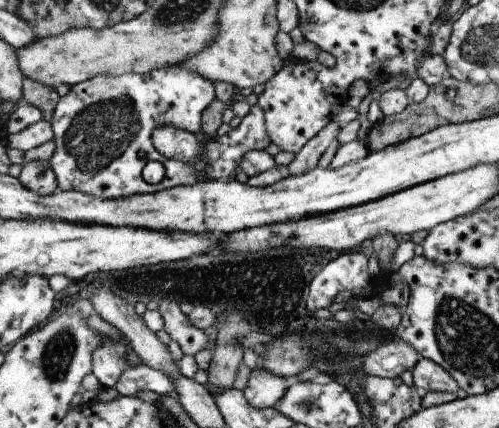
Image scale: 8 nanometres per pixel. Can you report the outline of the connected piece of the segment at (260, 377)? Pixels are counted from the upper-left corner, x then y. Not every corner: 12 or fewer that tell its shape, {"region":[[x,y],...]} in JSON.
{"region":[[259,367],[243,393],[252,406],[275,407],[290,379]]}

